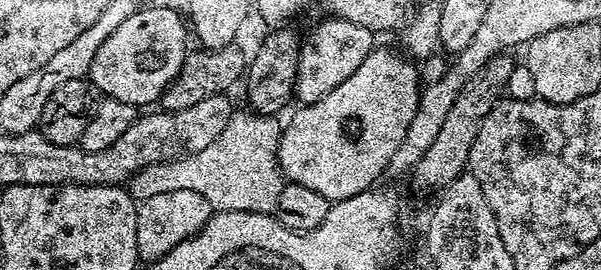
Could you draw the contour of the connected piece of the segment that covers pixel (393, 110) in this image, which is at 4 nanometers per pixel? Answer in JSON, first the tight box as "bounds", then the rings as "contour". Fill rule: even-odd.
{"bounds":[277,46,423,202],"contour":[[[381,46],[374,47],[373,52],[367,54],[367,58],[363,58],[363,63],[360,64],[359,70],[355,70],[355,74],[351,74],[351,78],[347,78],[347,82],[339,82],[339,86],[335,86],[335,90],[331,90],[331,94],[319,98],[319,102],[298,107],[299,110],[294,114],[293,121],[289,125],[287,123],[284,125],[281,140],[277,143],[277,163],[286,181],[307,186],[307,190],[315,190],[315,194],[323,194],[323,198],[336,202],[351,198],[360,192],[370,191],[376,185],[373,183],[377,179],[380,181],[384,177],[385,167],[388,166],[391,156],[400,149],[400,144],[407,134],[408,126],[410,126],[412,118],[415,117],[423,88],[419,79],[418,65],[408,55],[402,54],[400,51],[397,52],[392,52],[389,48],[381,48]]]}

